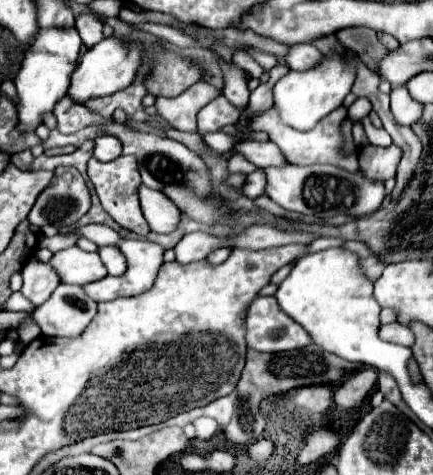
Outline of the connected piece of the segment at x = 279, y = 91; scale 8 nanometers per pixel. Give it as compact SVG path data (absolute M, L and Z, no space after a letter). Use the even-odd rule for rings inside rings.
M349 56L323 58L321 64L303 72L289 70L289 74L281 78L273 88L275 108L279 110L281 122L297 130L311 130L321 118L325 118L329 112L343 104L343 98L351 92L353 78L353 62L349 62Z

